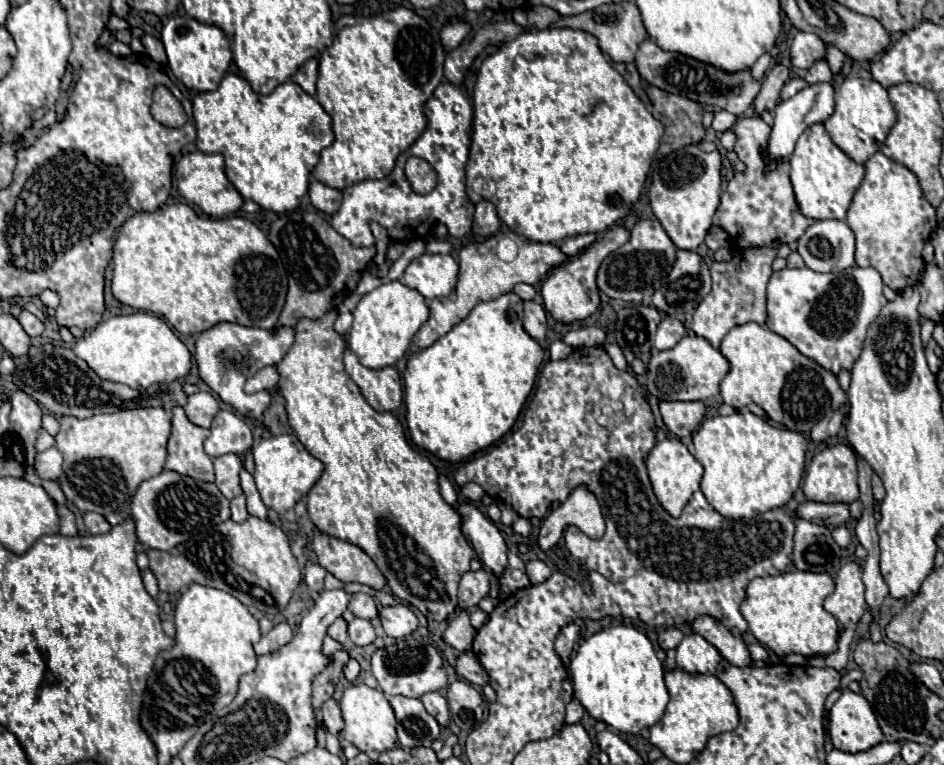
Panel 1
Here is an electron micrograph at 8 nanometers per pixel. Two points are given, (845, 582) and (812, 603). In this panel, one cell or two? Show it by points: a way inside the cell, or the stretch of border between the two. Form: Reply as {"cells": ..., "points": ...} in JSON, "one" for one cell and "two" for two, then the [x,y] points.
{"cells":"two","points":[[825,656],[831,656],[836,652],[841,632],[836,618],[829,612],[826,612],[823,607],[824,600],[834,593],[835,582],[833,577]]}

